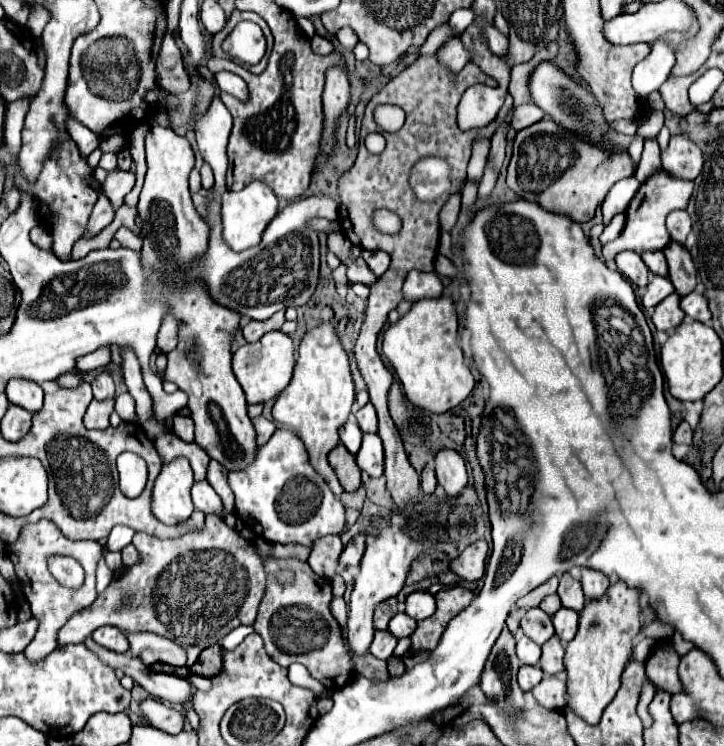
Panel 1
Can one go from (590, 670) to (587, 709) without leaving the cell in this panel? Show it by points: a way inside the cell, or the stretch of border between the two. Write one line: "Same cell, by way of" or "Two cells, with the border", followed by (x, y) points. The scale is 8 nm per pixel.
Same cell, by way of (590, 700)

